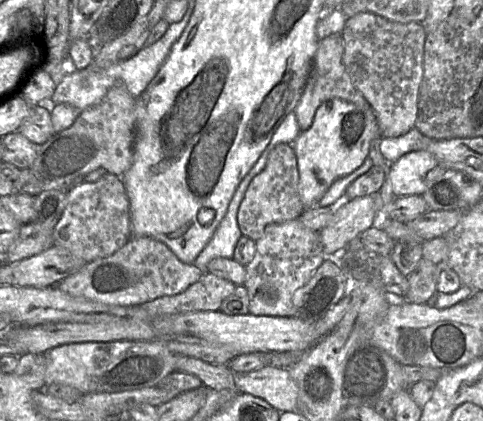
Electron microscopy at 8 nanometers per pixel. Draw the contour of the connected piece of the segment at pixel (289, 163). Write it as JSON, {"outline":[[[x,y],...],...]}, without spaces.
{"outline":[[[292,144],[277,145],[262,171],[251,180],[238,208],[237,221],[242,235],[257,241],[267,226],[299,218],[305,208],[300,200],[298,184],[297,158]]]}

